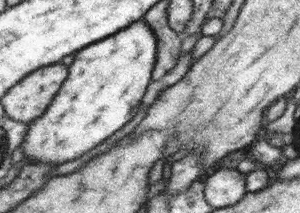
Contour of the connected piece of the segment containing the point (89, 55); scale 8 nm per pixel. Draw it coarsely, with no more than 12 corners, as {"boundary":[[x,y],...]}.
{"boundary":[[144,19],[76,51],[27,126],[27,165],[73,161],[120,130],[150,82]]}

